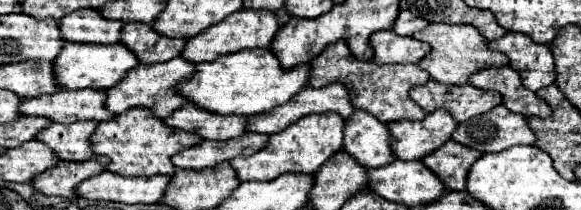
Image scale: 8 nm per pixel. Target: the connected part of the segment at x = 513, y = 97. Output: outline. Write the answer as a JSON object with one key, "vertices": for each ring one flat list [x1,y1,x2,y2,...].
{"vertices":[[510,67,500,69,482,69,468,79,470,85,478,89,492,89,502,95,502,105,520,115,536,115,536,117,550,117,552,109,544,99,538,99,536,93,522,87,520,75]]}

